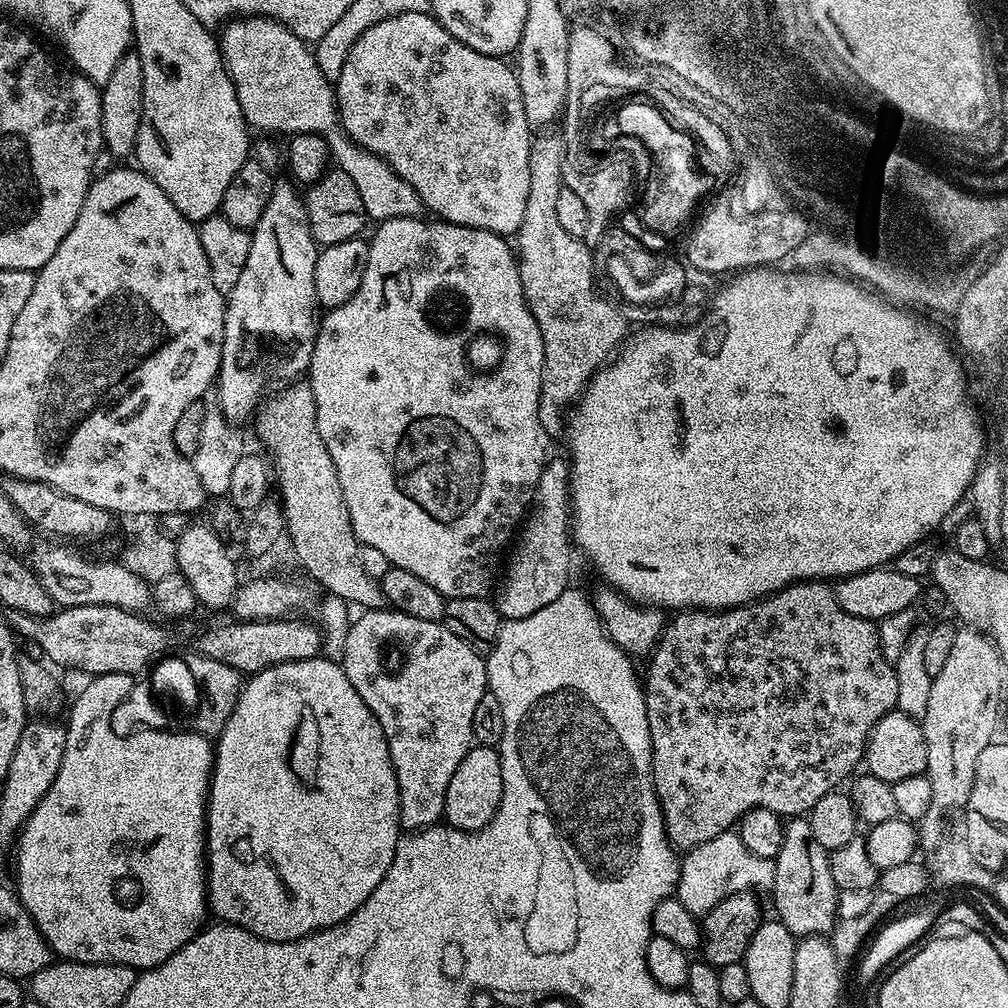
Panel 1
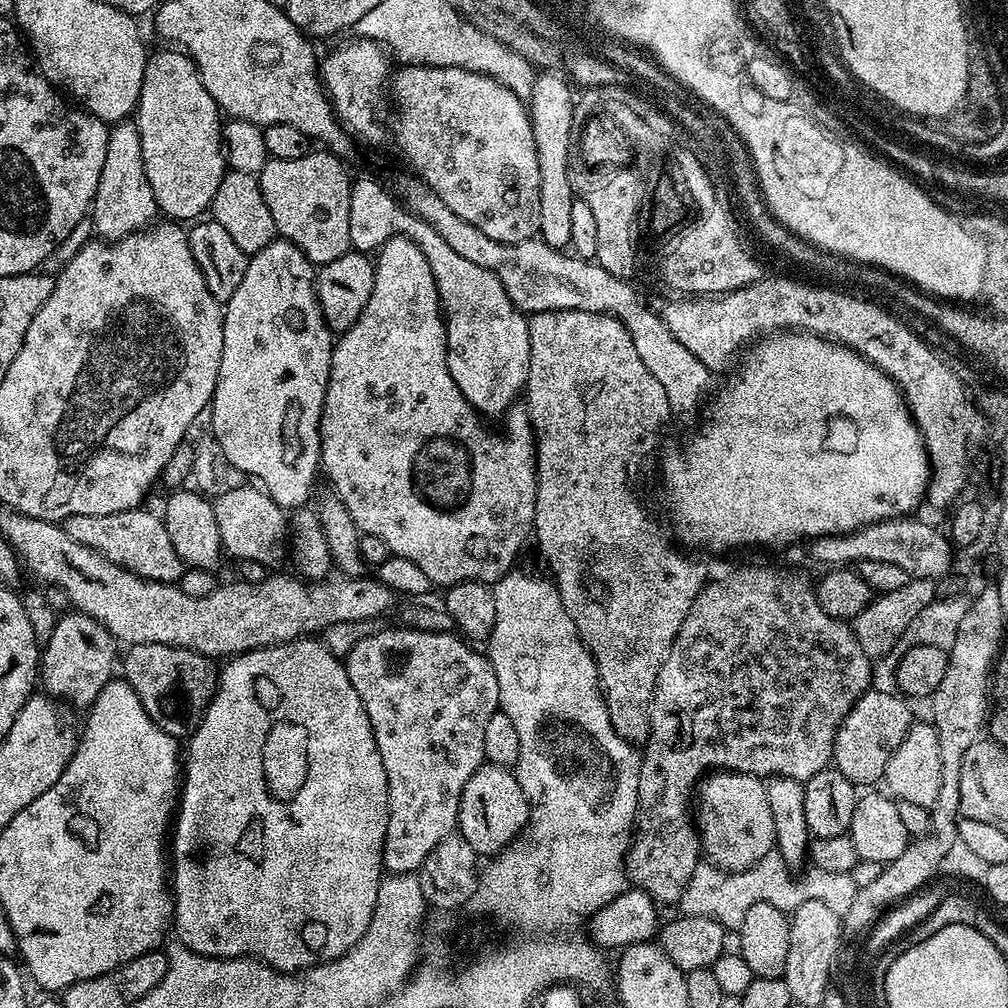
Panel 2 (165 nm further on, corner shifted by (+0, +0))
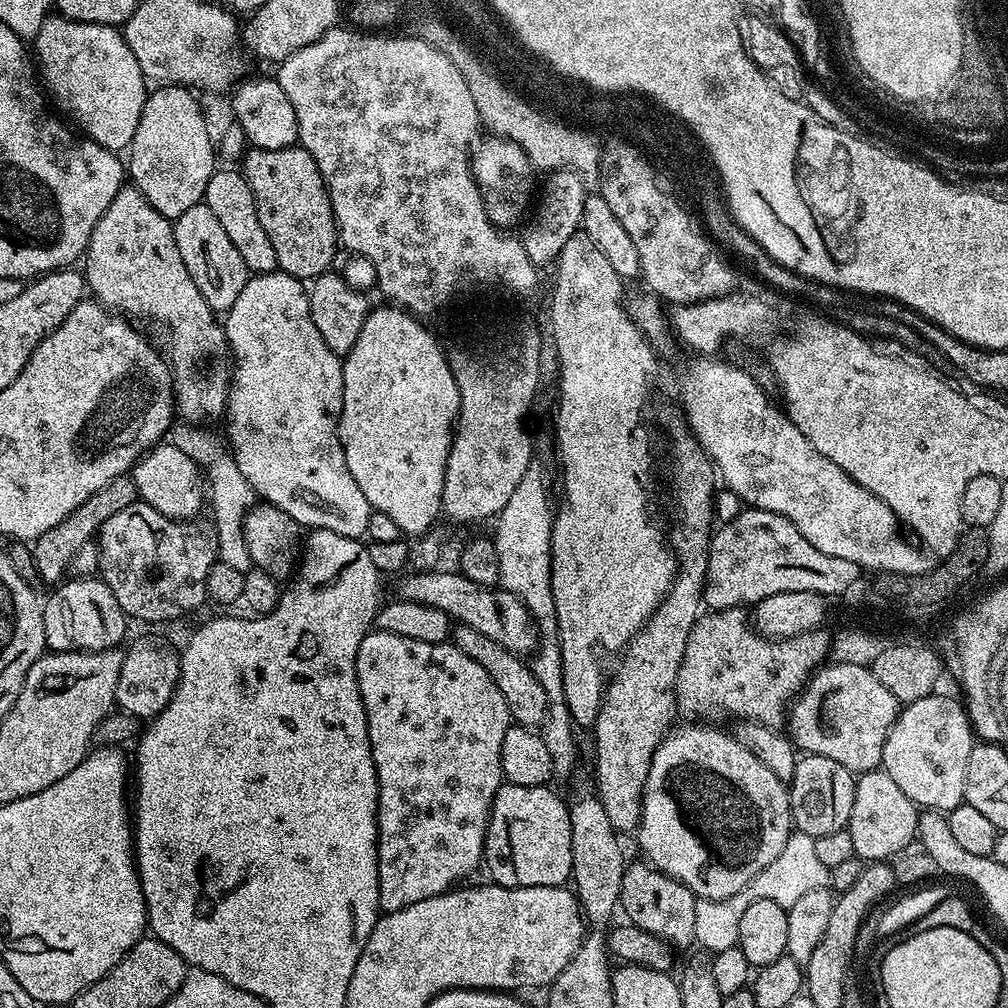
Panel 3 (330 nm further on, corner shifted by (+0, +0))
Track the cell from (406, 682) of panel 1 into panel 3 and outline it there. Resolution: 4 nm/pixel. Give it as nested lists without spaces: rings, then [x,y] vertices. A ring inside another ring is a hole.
[[[373,630],[366,638],[362,638],[362,646],[358,646],[356,677],[366,710],[368,737],[380,787],[378,814],[376,815],[376,825],[380,831],[380,841],[378,842],[380,907],[385,913],[397,912],[414,902],[422,902],[431,896],[442,895],[453,886],[459,885],[463,881],[460,880],[463,876],[468,876],[476,867],[481,867],[484,858],[484,839],[488,833],[488,816],[492,813],[492,803],[504,780],[502,758],[500,757],[502,738],[506,738],[506,730],[513,723],[513,718],[508,712],[506,698],[502,698],[498,686],[494,686],[490,674],[486,674],[486,670],[482,670],[482,666],[478,666],[478,662],[474,662],[474,658],[466,658],[466,654],[462,654],[462,650],[458,650],[451,642],[443,644],[414,642],[414,638],[402,638],[398,634]]]

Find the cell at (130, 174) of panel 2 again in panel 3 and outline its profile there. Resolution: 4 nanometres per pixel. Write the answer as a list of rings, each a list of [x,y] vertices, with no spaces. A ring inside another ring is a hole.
[[[134,186],[120,188],[118,194],[114,194],[114,202],[110,202],[110,206],[106,206],[106,214],[102,214],[102,218],[98,218],[98,226],[94,226],[94,230],[90,234],[90,242],[88,243],[88,251],[86,253],[88,265],[82,268],[82,275],[86,281],[87,291],[91,293],[99,303],[103,304],[105,308],[117,314],[123,314],[133,321],[153,320],[154,323],[161,324],[164,328],[169,328],[168,356],[166,352],[166,360],[170,365],[170,387],[174,393],[174,408],[181,421],[193,426],[200,426],[208,422],[204,420],[216,420],[219,416],[221,419],[221,417],[225,415],[228,406],[228,391],[232,388],[232,369],[234,367],[234,361],[232,359],[232,350],[228,347],[228,339],[226,338],[217,313],[212,311],[211,306],[206,302],[206,298],[202,298],[198,286],[194,286],[194,278],[190,278],[190,274],[186,270],[186,262],[182,262],[182,254],[178,254],[178,246],[174,242],[174,230],[172,229],[172,225],[173,221],[169,219],[169,217],[163,216],[158,210],[154,210],[154,206],[150,206],[150,202],[146,202],[146,198],[137,188]]]

